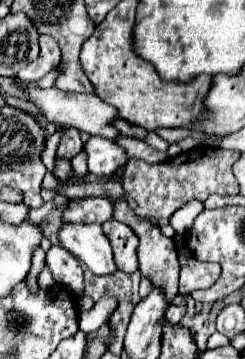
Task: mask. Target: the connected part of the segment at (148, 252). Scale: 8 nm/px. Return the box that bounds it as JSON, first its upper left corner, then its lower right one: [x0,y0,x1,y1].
[111,199,181,301]

